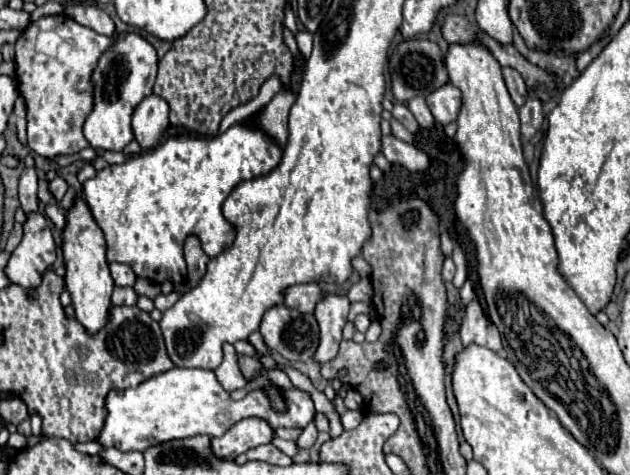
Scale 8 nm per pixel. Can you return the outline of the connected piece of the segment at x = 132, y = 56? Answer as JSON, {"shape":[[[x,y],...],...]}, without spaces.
{"shape":[[[120,33],[112,45],[102,53],[92,73],[92,97],[94,107],[84,123],[84,135],[94,149],[122,151],[132,139],[132,111],[136,105],[152,93],[158,71],[156,49],[138,33]]]}

